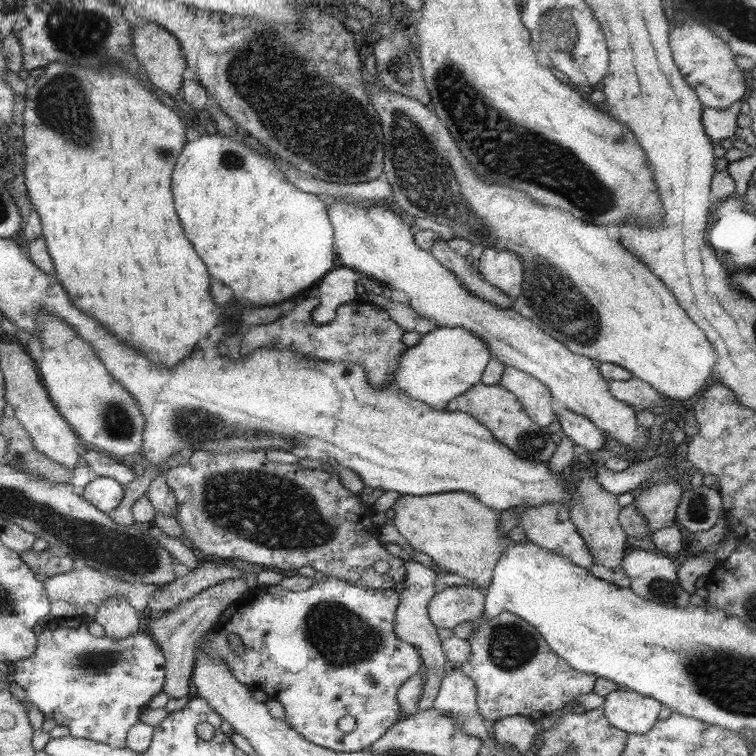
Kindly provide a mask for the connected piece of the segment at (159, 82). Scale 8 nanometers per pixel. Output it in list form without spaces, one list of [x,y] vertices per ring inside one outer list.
[[[143,21],[141,24],[135,25],[133,29],[133,54],[136,55],[137,62],[144,70],[149,83],[173,99],[179,97],[181,82],[183,82],[181,74],[185,70],[185,60],[181,56],[177,41],[171,32],[154,22],[146,23]]]

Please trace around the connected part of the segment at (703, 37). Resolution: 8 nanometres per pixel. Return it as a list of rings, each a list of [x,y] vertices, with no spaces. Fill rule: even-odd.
[[[689,18],[669,32],[669,46],[680,74],[696,92],[701,106],[723,110],[741,99],[745,92],[745,82],[741,70],[737,70],[731,47],[721,37],[715,38],[709,28]]]

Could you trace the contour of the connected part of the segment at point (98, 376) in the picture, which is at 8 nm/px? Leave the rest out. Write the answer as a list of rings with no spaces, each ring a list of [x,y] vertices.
[[[42,310],[40,318],[38,318],[38,325],[41,327],[39,341],[41,341],[43,350],[42,359],[38,360],[40,375],[44,385],[48,388],[52,401],[56,403],[56,407],[64,415],[65,420],[80,436],[80,440],[101,448],[105,454],[117,456],[117,458],[123,456],[123,462],[127,461],[131,454],[139,453],[143,444],[144,417],[139,406],[136,405],[136,399],[111,378],[105,364],[98,356],[95,356],[91,343],[80,338],[75,328],[72,328],[70,324]]]

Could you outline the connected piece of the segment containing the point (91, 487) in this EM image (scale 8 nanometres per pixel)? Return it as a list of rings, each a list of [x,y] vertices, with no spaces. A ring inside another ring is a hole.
[[[97,477],[84,487],[83,495],[92,502],[99,510],[105,511],[116,508],[120,504],[119,500],[124,498],[121,483],[111,477]]]

